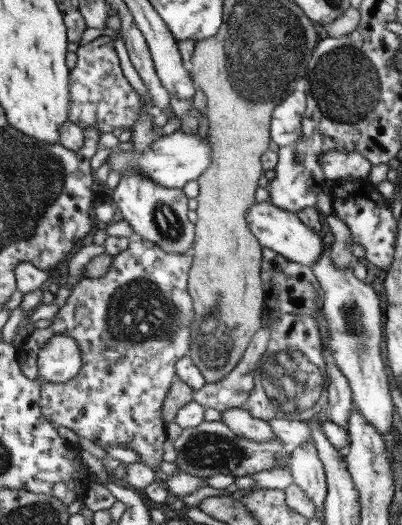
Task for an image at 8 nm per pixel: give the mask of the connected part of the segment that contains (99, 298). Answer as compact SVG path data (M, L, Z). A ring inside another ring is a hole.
M134 237L129 247L113 257L103 277L83 278L74 285L65 305L47 326L36 330L24 342L19 360L21 368L31 380L39 378L39 350L56 334L74 337L81 346L83 366L70 383L42 383L42 413L55 426L66 427L78 436L93 440L102 448L122 447L135 451L139 462L156 472L164 462L166 426L163 410L170 388L178 380L177 362L189 356L196 324L193 296L189 293L189 272L193 266L193 249L186 252L166 252L149 240ZM111 346L123 359L117 363L103 362L100 350Z

